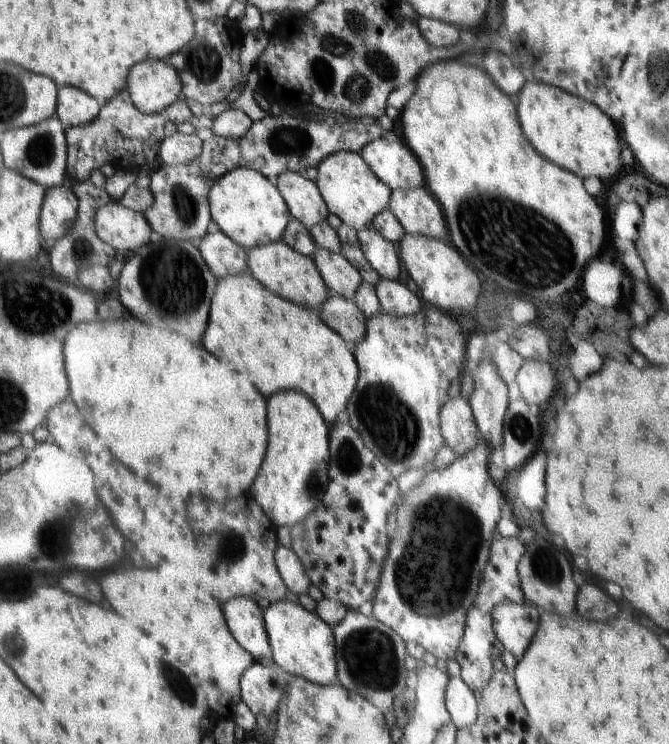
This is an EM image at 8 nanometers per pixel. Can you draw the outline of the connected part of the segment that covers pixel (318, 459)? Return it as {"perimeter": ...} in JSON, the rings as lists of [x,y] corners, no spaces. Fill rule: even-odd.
{"perimeter":[[[284,390],[268,400],[268,447],[258,477],[252,486],[255,502],[273,521],[275,527],[292,526],[316,509],[325,496],[330,465],[331,426],[326,423],[314,402],[302,392]]]}

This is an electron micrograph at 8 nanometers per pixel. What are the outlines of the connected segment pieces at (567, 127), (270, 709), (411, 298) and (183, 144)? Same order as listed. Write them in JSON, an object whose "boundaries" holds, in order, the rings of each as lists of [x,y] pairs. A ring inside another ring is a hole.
{"boundaries":[[[[527,82],[518,94],[517,116],[524,137],[536,153],[584,180],[598,178],[604,186],[624,170],[614,122],[598,106],[545,83]]],[[[254,662],[241,677],[241,701],[255,716],[263,713],[271,718],[277,713],[288,680],[288,675],[277,665],[268,668]]],[[[380,277],[375,284],[375,290],[384,312],[407,316],[421,310],[420,300],[408,290],[405,281],[392,281]]],[[[174,132],[166,136],[159,147],[159,160],[161,164],[178,165],[190,163],[200,158],[203,141],[194,134],[180,134]]]]}

